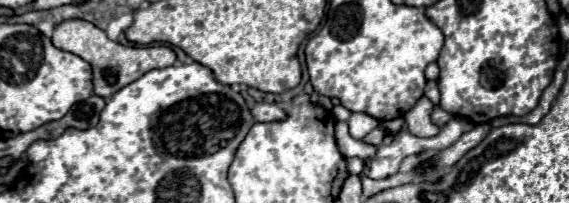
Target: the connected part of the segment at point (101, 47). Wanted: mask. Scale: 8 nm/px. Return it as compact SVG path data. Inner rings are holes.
M80 18L60 22L54 28L52 44L60 50L72 52L72 54L84 58L86 62L90 62L92 76L94 76L92 78L94 80L94 94L102 96L102 98L110 98L120 88L124 88L124 84L138 80L140 76L144 76L144 72L150 72L152 68L172 66L177 59L172 48L168 48L168 46L124 46L120 42L114 42L106 36L104 30L100 30L92 22L86 22Z

